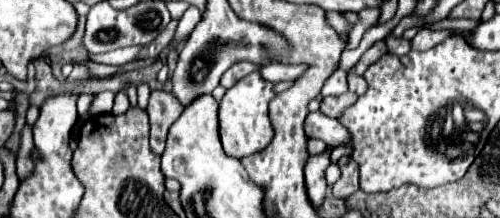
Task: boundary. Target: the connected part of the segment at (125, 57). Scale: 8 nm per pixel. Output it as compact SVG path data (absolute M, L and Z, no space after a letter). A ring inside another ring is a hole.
M135 45L135 47L129 47L129 49L117 49L117 51L111 51L111 53L89 54L88 58L91 61L99 61L99 64L123 65L123 63L127 63L127 61L137 59L137 55L139 55L145 47L147 47L147 45Z

